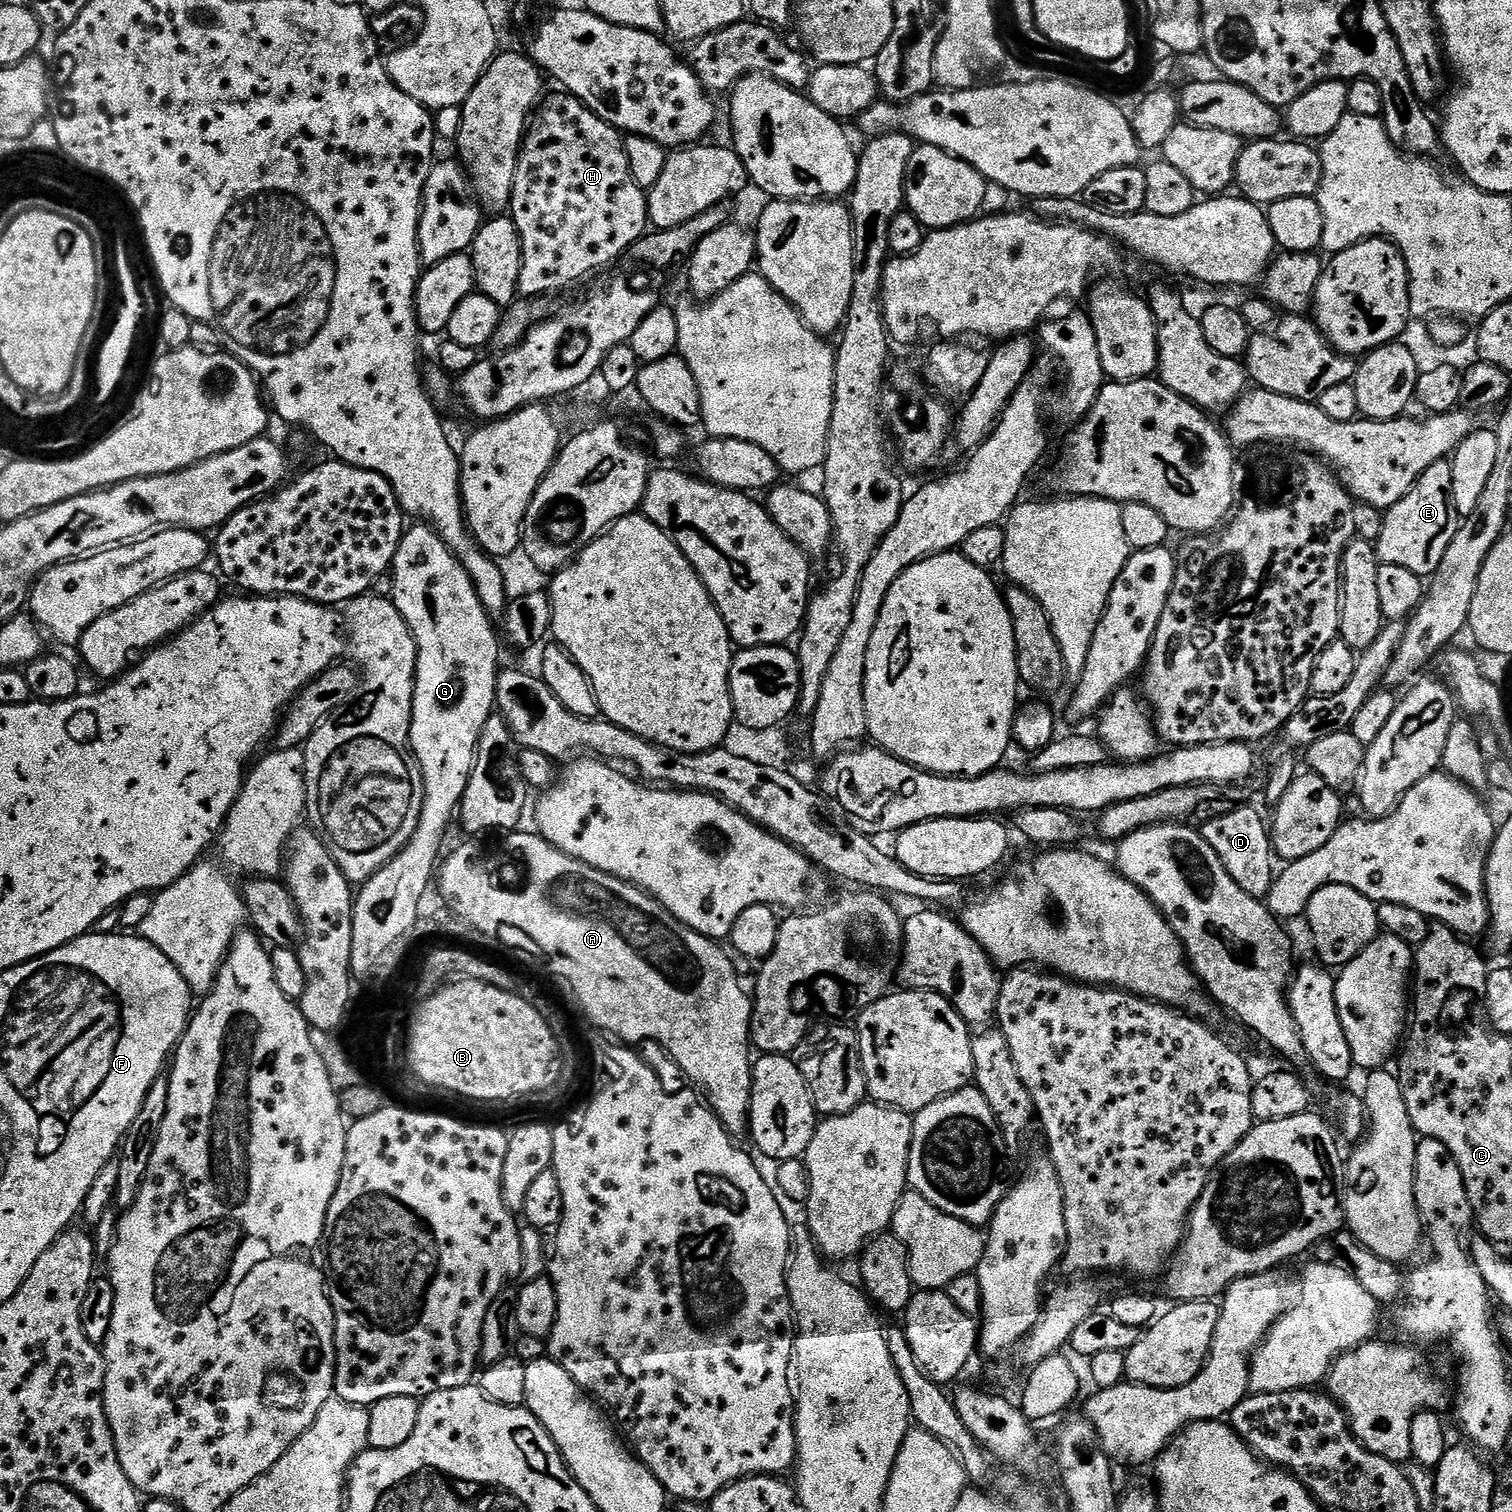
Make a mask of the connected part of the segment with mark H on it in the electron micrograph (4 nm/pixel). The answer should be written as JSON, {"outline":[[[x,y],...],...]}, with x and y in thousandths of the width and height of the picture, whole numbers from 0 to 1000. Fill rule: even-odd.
{"outline":[[[362,62],[358,65],[347,88],[340,112],[337,144],[344,153],[345,181],[342,189],[347,197],[357,197],[362,194],[360,193],[378,190],[383,185],[403,177],[430,151],[429,130],[427,125],[419,120],[419,115],[417,115],[410,85],[396,78],[386,66],[378,62],[370,63]]]}

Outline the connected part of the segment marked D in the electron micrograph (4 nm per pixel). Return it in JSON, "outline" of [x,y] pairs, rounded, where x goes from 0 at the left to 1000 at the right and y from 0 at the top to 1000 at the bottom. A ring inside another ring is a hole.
{"outline":[[[817,533],[815,536],[802,539],[795,547],[795,552],[798,558],[806,565],[808,573],[811,573],[811,578],[824,589],[830,595],[836,595],[841,589],[843,576],[843,562],[839,546],[826,533]]]}

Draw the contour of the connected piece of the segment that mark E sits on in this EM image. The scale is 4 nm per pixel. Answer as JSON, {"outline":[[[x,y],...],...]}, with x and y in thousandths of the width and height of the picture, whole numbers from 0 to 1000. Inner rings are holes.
{"outline":[[[958,303],[948,306],[948,308],[937,316],[937,321],[926,330],[926,333],[915,339],[915,347],[913,349],[913,355],[909,357],[910,368],[913,373],[927,374],[940,382],[950,380],[967,346],[962,335],[961,324],[960,305]]]}

